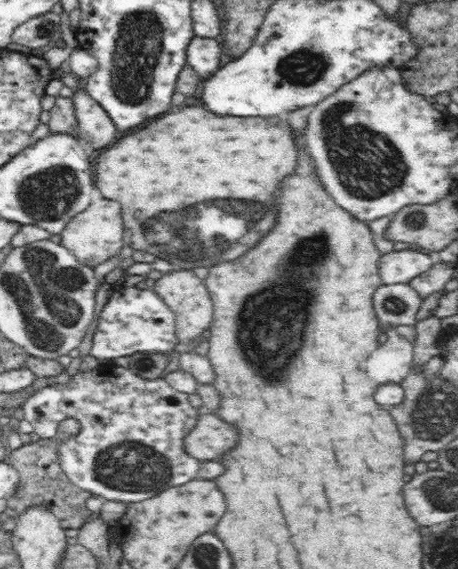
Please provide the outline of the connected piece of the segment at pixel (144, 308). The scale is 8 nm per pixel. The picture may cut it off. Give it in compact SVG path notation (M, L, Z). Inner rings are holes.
M121 285L120 288L110 288L110 297L104 304L98 318L98 325L92 336L92 347L89 354L97 359L106 358L106 360L112 361L119 356L131 355L137 352L168 351L179 343L174 334L174 322L174 313L154 289L141 290L135 286L124 285Z

